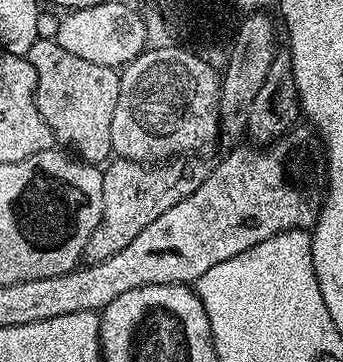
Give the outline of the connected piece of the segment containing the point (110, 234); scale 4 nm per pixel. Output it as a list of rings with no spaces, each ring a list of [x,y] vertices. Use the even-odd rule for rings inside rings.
[[[173,157],[159,165],[113,158],[103,168],[102,217],[94,233],[90,233],[90,241],[86,241],[84,259],[93,264],[114,257],[114,253],[126,249],[150,221],[158,221],[170,205],[177,205],[178,201],[194,193],[206,181],[210,170],[210,163],[200,158],[204,157]]]

